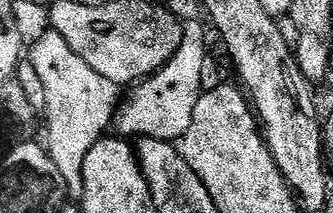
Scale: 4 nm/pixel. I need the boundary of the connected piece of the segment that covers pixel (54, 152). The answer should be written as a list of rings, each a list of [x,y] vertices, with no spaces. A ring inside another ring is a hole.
[[[47,30],[36,44],[29,47],[29,61],[45,85],[45,105],[42,110],[47,114],[46,149],[57,169],[61,169],[61,177],[65,177],[67,184],[78,184],[85,157],[89,157],[89,149],[93,149],[93,145],[97,145],[97,141],[104,138],[112,126],[115,108],[121,102],[120,84],[89,69],[89,65],[85,65],[85,61],[81,61],[81,57],[69,49],[69,41],[53,30]]]

